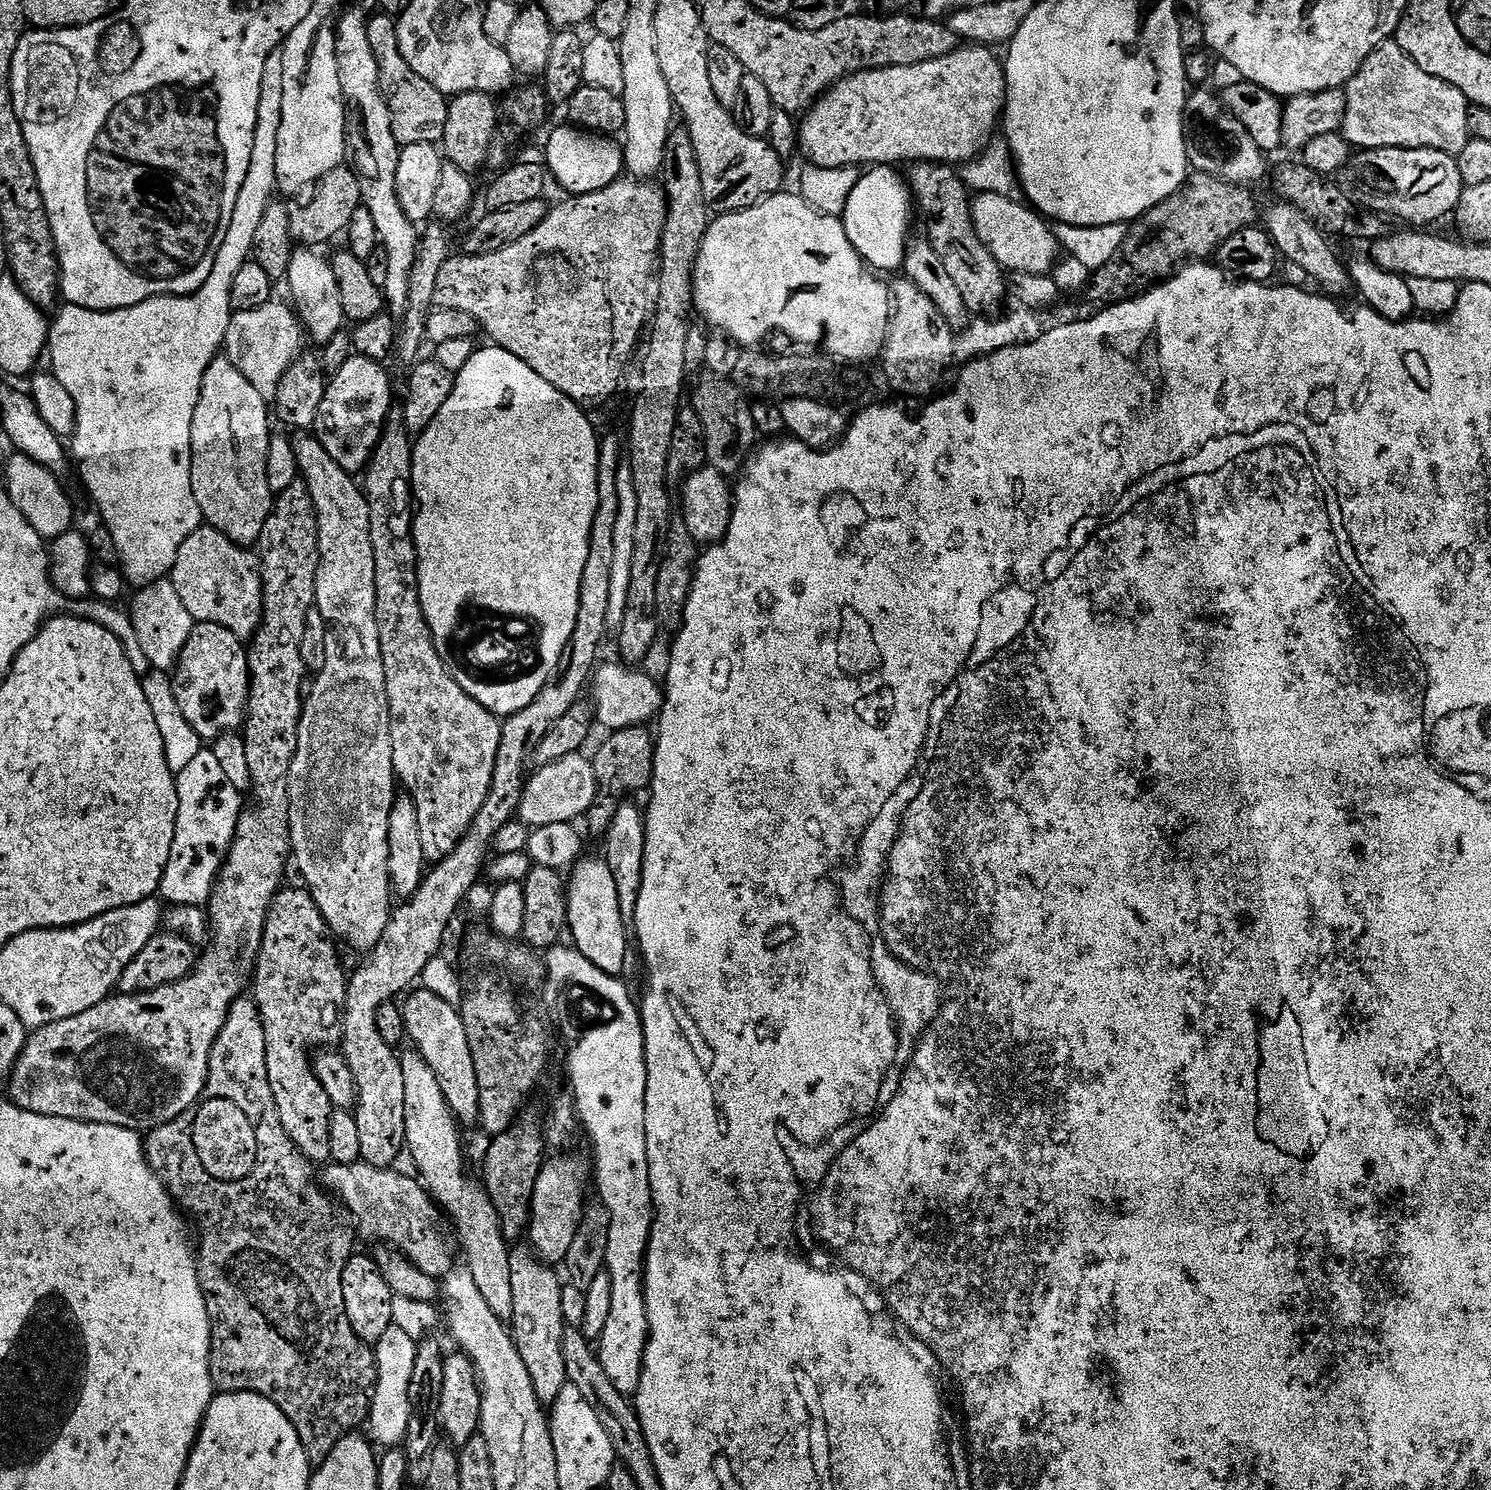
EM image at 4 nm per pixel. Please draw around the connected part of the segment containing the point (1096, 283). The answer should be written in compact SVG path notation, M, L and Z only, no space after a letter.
M1193 171L1178 191L1131 221L1128 237L1124 239L1122 246L1118 246L1117 252L1106 262L1106 266L1091 273L1086 294L1092 300L1104 300L1100 302L1126 300L1155 285L1157 281L1167 279L1181 266L1211 257L1226 242L1226 238L1257 223L1256 200L1250 189L1251 187L1242 184L1232 184L1221 176L1213 176L1211 172Z

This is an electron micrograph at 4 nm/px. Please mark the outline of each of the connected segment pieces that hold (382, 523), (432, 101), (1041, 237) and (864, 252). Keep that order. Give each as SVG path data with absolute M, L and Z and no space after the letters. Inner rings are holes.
M389 411L380 440L363 473L362 491L370 506L370 538L376 571L376 621L378 638L382 642L382 662L386 666L390 768L395 775L396 772L400 775L402 783L408 784L412 780L410 795L414 806L418 806L418 831L422 833L425 857L443 858L456 849L482 802L486 802L494 778L502 724L489 708L462 690L432 640L430 626L420 605L420 592L416 589L416 543L412 540L413 447L414 440L404 422L403 411Z
M391 15L372 16L368 21L368 37L370 46L374 46L374 54L380 63L380 86L384 89L384 101L388 103L392 129L396 140L402 146L415 144L418 140L428 140L432 135L443 133L444 123L448 117L449 101L445 93L440 92L426 78L414 74L414 70L402 58L400 43L396 41L397 21Z
M981 192L971 197L972 221L978 236L1009 273L1029 272L1030 275L1051 273L1057 263L1058 241L1053 225L1023 199L1006 194Z
M892 166L869 167L854 186L842 213L848 240L865 263L881 273L903 265L904 250L910 243L908 223L912 212L914 216L914 197L905 177L896 171Z

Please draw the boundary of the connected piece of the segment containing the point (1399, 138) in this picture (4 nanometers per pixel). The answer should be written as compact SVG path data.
M1394 42L1381 44L1346 85L1342 135L1349 145L1365 148L1437 148L1458 154L1470 138L1470 101L1450 82L1426 74Z

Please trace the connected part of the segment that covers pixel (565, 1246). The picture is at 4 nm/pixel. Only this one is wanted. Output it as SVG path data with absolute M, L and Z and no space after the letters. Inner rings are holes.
M556 1156L540 1167L538 1178L532 1187L532 1199L526 1233L527 1243L541 1260L556 1266L567 1258L570 1242L574 1242L574 1230L582 1210L580 1192L584 1188L584 1179L590 1172L584 1169L584 1164L576 1156Z

